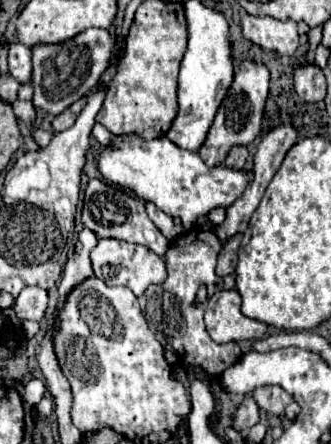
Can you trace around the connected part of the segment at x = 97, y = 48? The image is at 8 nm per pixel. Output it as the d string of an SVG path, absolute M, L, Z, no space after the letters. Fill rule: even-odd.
M91 27L57 45L37 45L33 49L33 77L31 85L35 89L33 105L49 115L61 115L77 99L93 91L109 67L113 39L109 29Z

